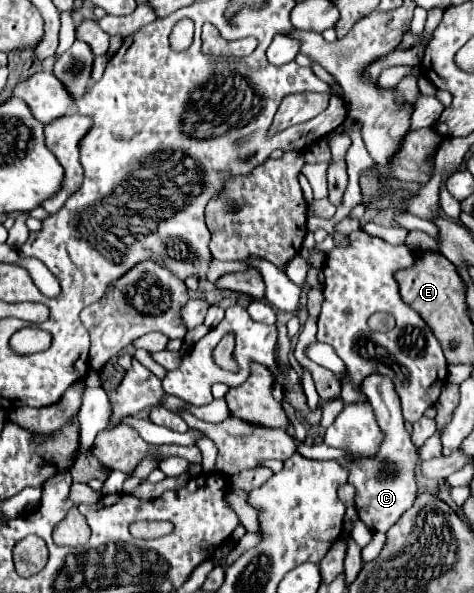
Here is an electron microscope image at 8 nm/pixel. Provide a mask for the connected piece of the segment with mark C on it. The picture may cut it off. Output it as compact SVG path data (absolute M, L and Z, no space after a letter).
M369 375L361 383L363 393L369 399L369 405L375 411L377 425L383 433L383 441L379 445L379 451L373 457L353 457L347 451L329 447L325 443L317 445L305 445L299 443L297 451L309 459L335 459L339 465L347 467L349 471L349 483L355 487L355 509L359 513L359 519L371 529L385 533L389 531L397 519L413 505L417 497L417 467L419 467L419 453L417 447L411 443L411 433L405 427L405 421L401 417L399 397L393 389L393 383L387 375Z

